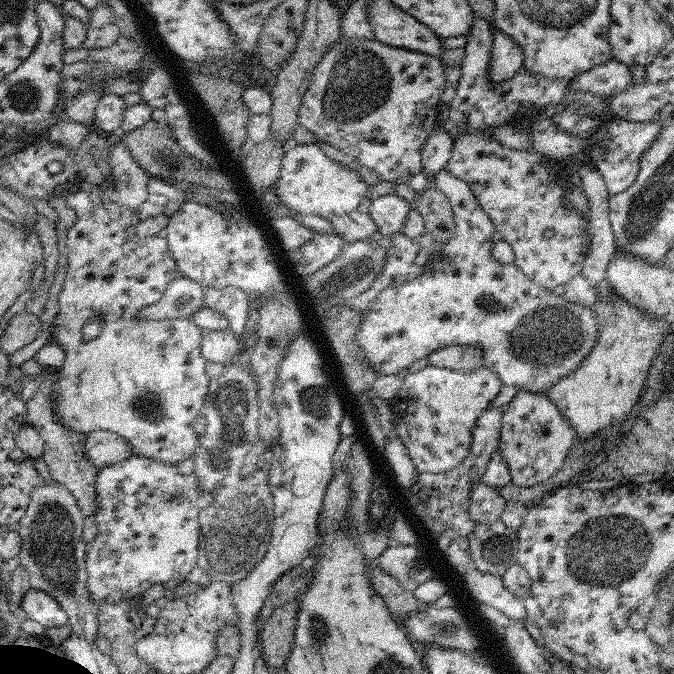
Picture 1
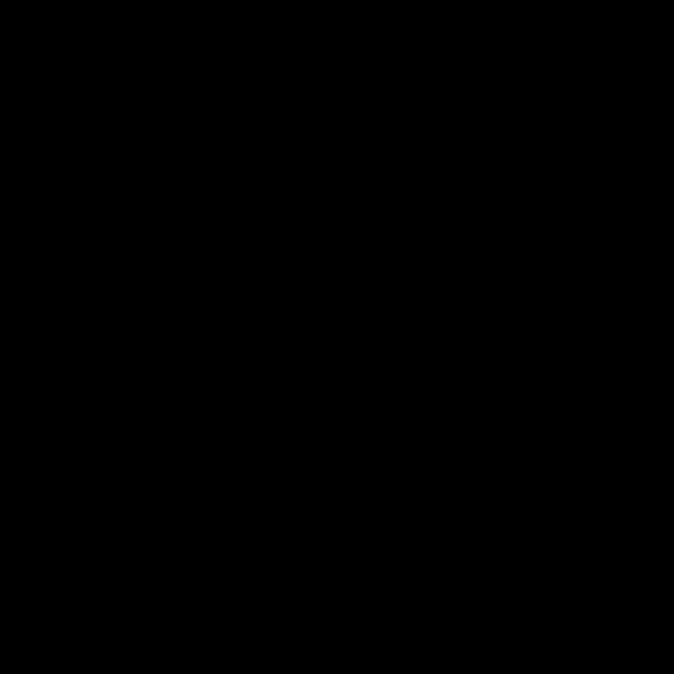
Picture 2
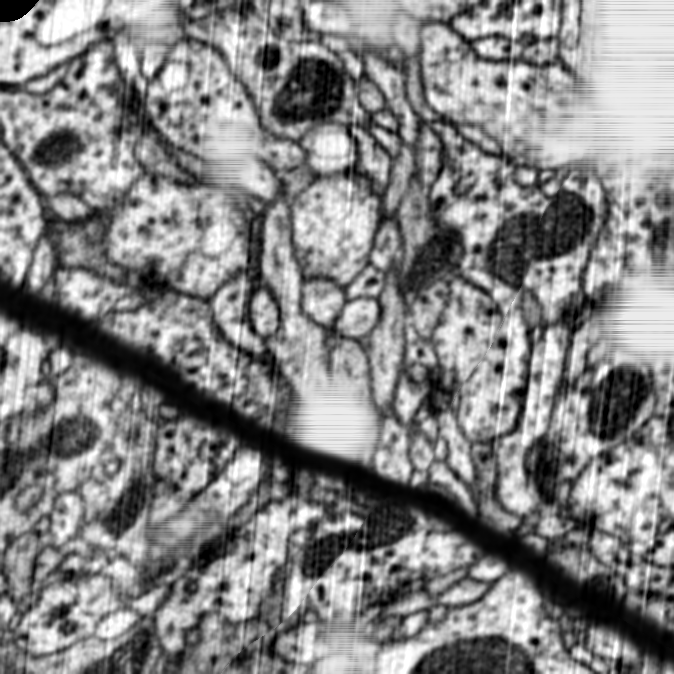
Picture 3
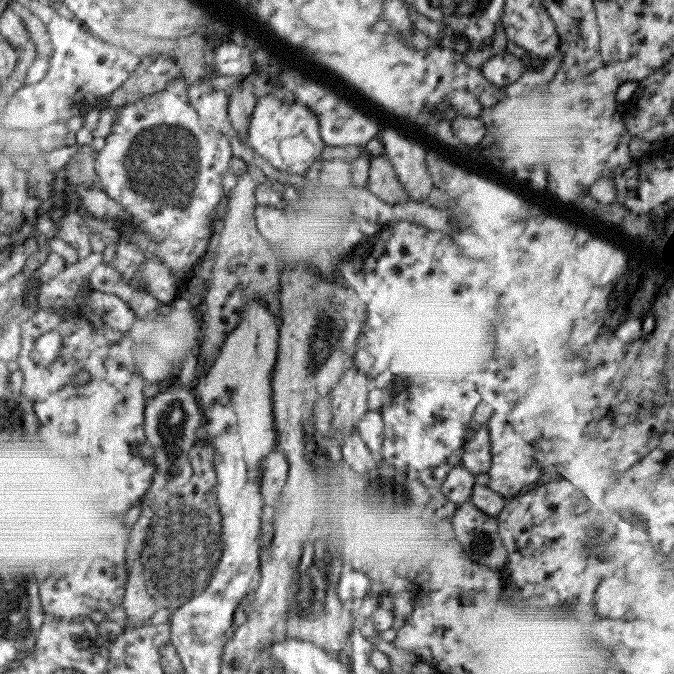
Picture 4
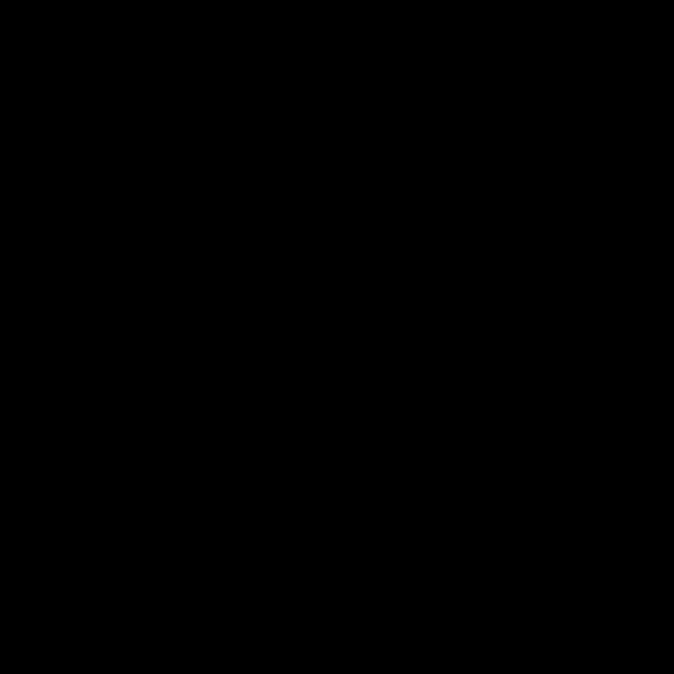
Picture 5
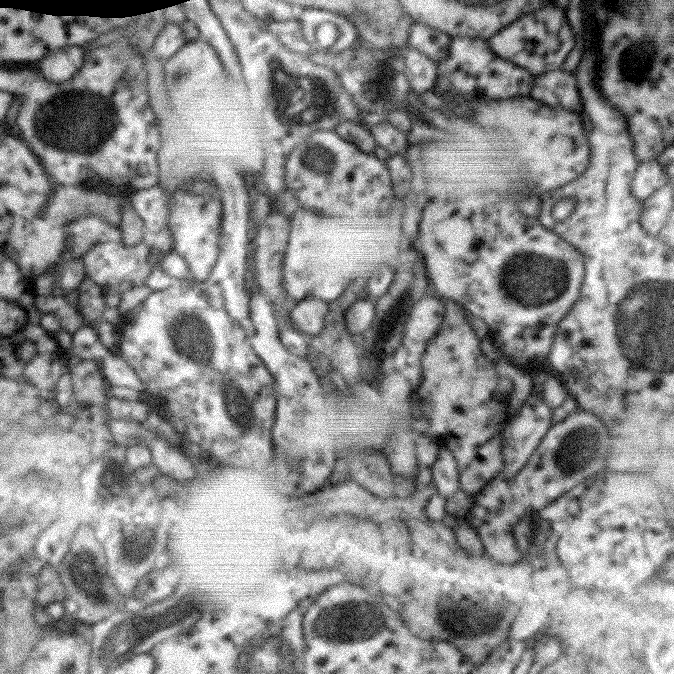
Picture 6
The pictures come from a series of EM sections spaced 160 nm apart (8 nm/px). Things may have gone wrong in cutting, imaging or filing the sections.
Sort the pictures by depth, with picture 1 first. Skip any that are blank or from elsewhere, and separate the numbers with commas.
1, 4, 6, 3

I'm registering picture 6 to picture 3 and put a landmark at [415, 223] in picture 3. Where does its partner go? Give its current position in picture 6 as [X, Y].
[407, 240]

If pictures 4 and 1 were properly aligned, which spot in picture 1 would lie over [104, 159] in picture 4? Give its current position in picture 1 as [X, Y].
[164, 129]

